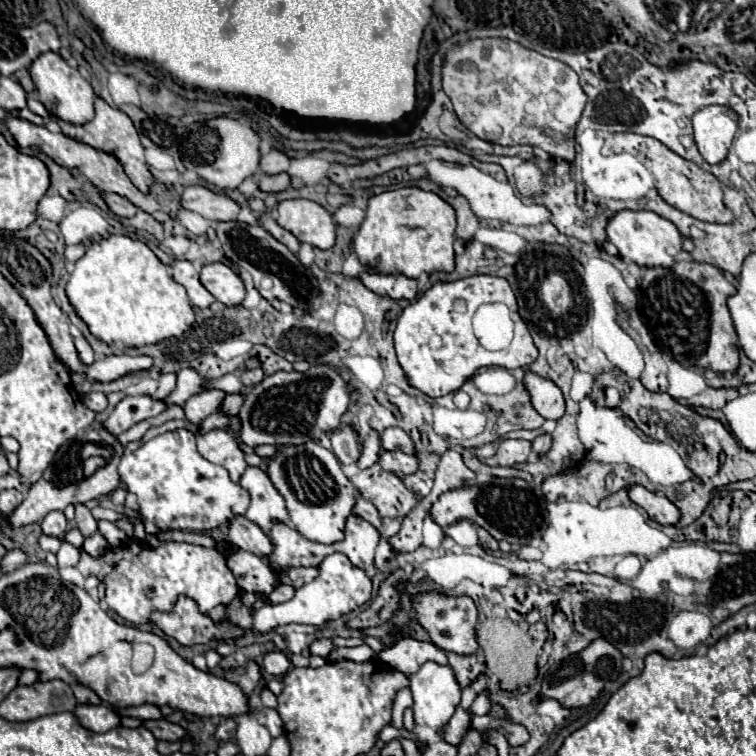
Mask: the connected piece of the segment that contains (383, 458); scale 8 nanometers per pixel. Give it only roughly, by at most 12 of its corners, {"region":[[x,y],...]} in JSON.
{"region":[[382,452],[378,464],[394,474],[414,474],[416,456]]}

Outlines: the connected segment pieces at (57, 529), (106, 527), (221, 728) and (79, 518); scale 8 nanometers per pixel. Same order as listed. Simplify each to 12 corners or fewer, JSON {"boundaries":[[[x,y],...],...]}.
{"boundaries":[[[62,512],[42,518],[40,530],[46,536],[62,536],[68,522]],[[98,522],[98,530],[110,548],[118,548],[128,536],[112,522]],[[226,718],[216,728],[218,740],[232,740],[236,722]],[[74,504],[74,518],[84,536],[96,532],[96,520],[86,504]]]}

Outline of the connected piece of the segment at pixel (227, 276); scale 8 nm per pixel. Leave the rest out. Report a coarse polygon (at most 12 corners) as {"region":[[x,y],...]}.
{"region":[[220,262],[200,282],[224,306],[244,300],[240,276]]}

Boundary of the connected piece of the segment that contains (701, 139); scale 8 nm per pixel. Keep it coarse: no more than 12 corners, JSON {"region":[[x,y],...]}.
{"region":[[730,106],[692,116],[694,142],[708,164],[720,164],[738,130]]}

